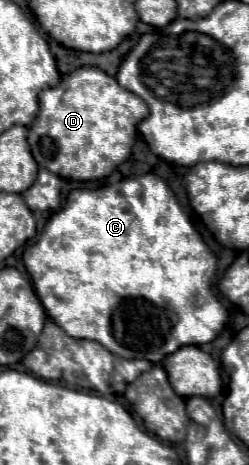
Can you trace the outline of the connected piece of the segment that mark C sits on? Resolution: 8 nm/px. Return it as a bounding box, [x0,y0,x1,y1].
[24,174,228,362]

